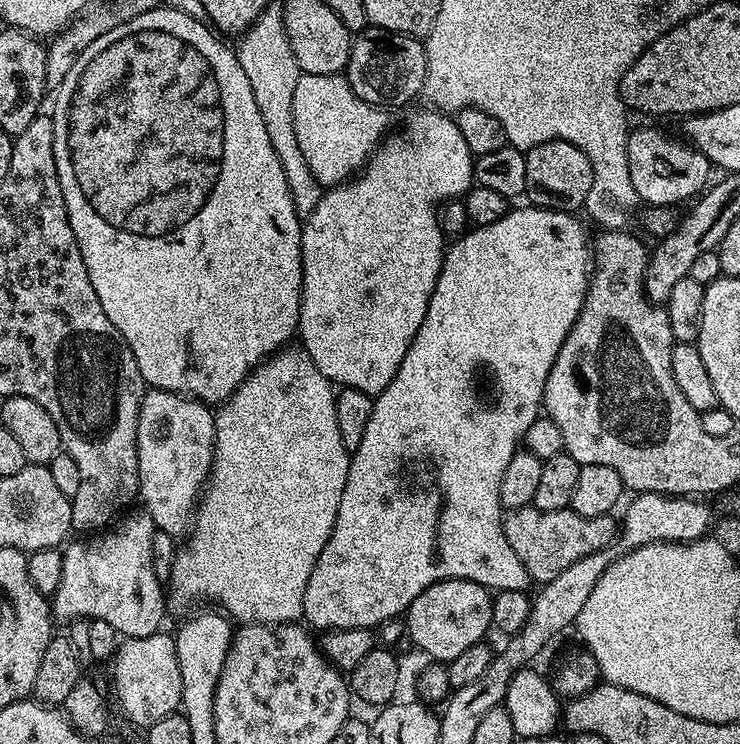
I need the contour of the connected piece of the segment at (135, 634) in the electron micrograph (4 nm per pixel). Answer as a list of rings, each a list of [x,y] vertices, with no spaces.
[[[143,510],[131,512],[117,519],[110,530],[88,534],[83,538],[76,538],[76,541],[73,539],[63,549],[62,574],[58,582],[58,590],[50,598],[53,621],[71,622],[87,617],[90,621],[110,622],[110,626],[114,626],[114,630],[124,638],[146,638],[150,634],[161,631],[163,624],[160,623],[164,620],[164,612],[166,613],[166,592],[161,580],[156,576],[152,561],[154,534],[158,529],[148,512]]]

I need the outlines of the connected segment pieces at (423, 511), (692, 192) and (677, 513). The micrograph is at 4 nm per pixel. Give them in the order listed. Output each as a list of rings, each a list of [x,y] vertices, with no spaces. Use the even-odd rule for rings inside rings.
[[[513,207],[505,216],[498,218],[498,222],[490,222],[490,226],[473,227],[453,243],[456,244],[453,248],[451,245],[445,251],[444,265],[440,268],[434,294],[430,294],[426,318],[422,318],[422,326],[410,350],[406,350],[406,358],[402,358],[398,374],[394,374],[390,386],[386,386],[386,390],[382,390],[379,396],[373,399],[370,422],[366,422],[366,430],[362,430],[362,442],[358,442],[358,446],[351,449],[346,490],[342,490],[342,502],[338,502],[338,518],[334,522],[334,530],[322,554],[318,554],[318,562],[310,574],[310,582],[306,582],[303,619],[313,629],[379,629],[379,624],[384,624],[395,616],[403,617],[410,602],[414,602],[414,598],[418,598],[422,590],[443,580],[478,582],[493,593],[506,590],[529,591],[530,577],[526,566],[518,562],[518,554],[514,554],[510,542],[506,542],[504,516],[500,506],[502,474],[506,474],[506,466],[510,466],[510,458],[517,452],[526,430],[530,430],[532,423],[541,415],[546,378],[550,378],[554,358],[558,358],[558,350],[562,350],[562,342],[566,342],[566,334],[570,334],[584,305],[590,269],[594,264],[594,252],[590,247],[590,236],[588,240],[588,232],[584,229],[585,221],[580,221],[579,215],[555,212],[553,208],[527,207]],[[483,372],[488,372],[489,378],[493,380],[492,393],[489,396],[484,396],[480,389],[480,375]]]
[[[656,128],[629,131],[628,158],[630,182],[634,182],[634,190],[648,206],[677,206],[683,200],[691,201],[699,197],[709,183],[710,165],[707,158],[683,139],[675,140]]]
[[[642,492],[631,497],[633,500],[629,502],[628,509],[624,512],[624,524],[619,525],[618,528],[618,544],[621,544],[621,549],[631,550],[634,548],[640,548],[644,544],[688,544],[692,540],[703,540],[709,535],[708,527],[712,524],[712,512],[707,508],[707,503],[701,502],[696,498],[685,498],[683,496],[662,496],[659,492]]]

